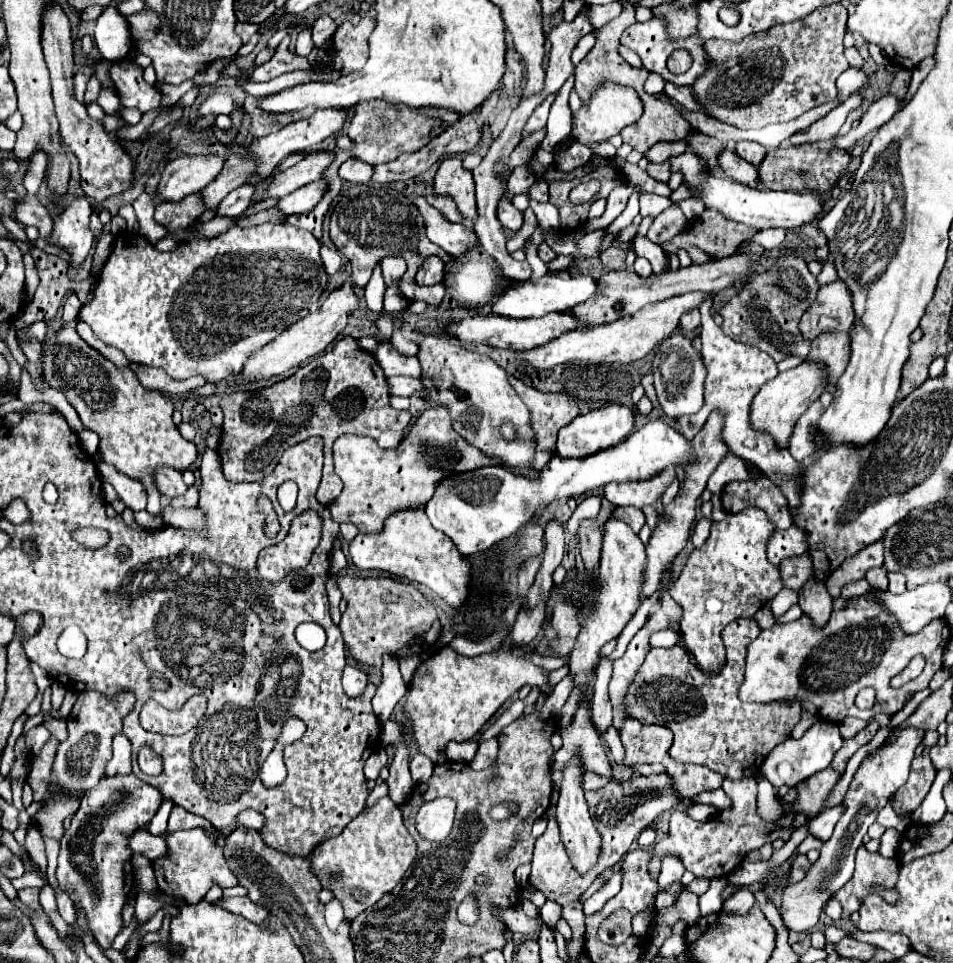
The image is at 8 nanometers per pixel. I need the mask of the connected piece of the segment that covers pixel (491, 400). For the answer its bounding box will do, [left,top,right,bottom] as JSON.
[417,333,537,477]

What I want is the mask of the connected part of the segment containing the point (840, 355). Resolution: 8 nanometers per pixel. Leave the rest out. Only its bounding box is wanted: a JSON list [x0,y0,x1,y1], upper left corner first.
[807,331,851,387]

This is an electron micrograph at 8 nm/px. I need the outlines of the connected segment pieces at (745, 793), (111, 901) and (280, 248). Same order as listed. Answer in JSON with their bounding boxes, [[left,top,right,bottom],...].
[[655,779,795,877],[57,775,163,947],[77,223,327,383]]

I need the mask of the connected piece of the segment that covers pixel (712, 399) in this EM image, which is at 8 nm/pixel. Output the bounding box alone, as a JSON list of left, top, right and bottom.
[679,303,805,513]

